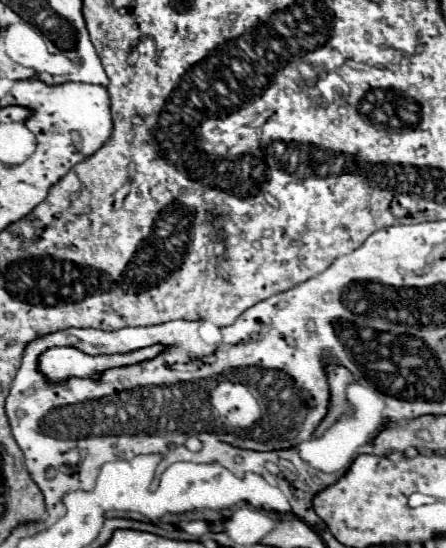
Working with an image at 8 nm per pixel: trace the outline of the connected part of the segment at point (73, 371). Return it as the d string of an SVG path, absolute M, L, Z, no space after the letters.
M149 345L149 347L143 347L143 349L135 349L135 351L129 351L129 353L113 353L113 355L87 355L83 353L81 349L77 347L51 347L47 351L43 351L39 355L39 371L45 375L47 383L63 383L71 377L81 377L81 379L93 379L93 381L99 381L101 375L107 371L107 369L113 369L113 367L129 367L129 365L137 365L137 363L143 363L143 361L149 361L161 353L169 351L167 345Z

